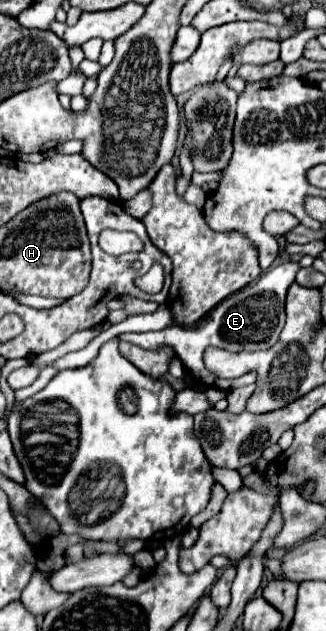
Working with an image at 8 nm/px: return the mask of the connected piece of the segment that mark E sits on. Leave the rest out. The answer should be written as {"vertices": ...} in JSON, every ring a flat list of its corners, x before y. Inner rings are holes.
{"vertices":[[280,263,272,269,268,269,260,279,252,281,238,293,230,295,224,299,216,309,212,309,208,315,204,315,198,323,190,327,168,327,162,331,150,331,150,333,122,333,118,339,134,343,142,349,160,349,160,347,172,347,178,357,182,359,188,375,206,385,206,387,216,387,230,391,234,387,250,385,256,381,256,377,240,377,240,379,212,379,212,373,204,367,203,353,208,345,222,347,228,351,256,351,256,349,268,349,278,341,278,335,284,327,284,299,286,291,292,285,296,273,298,273,298,263]]}

